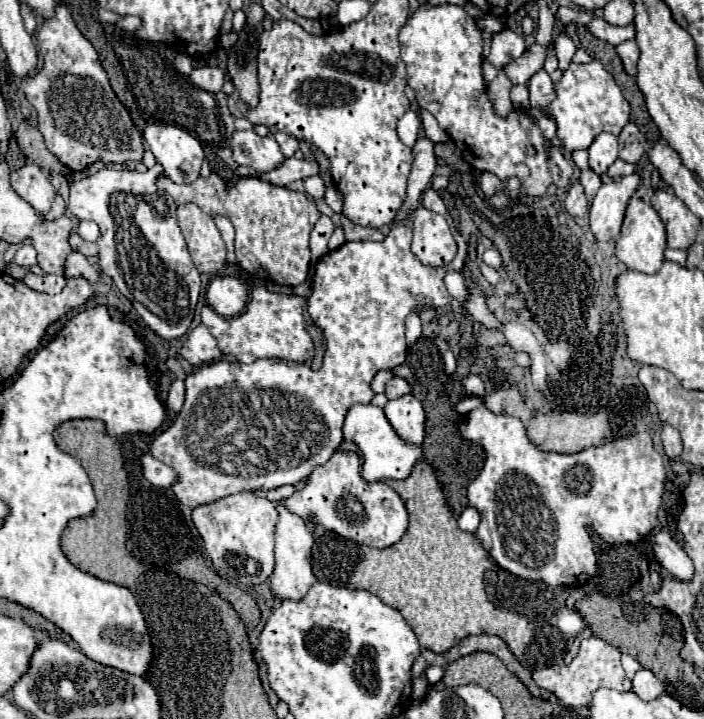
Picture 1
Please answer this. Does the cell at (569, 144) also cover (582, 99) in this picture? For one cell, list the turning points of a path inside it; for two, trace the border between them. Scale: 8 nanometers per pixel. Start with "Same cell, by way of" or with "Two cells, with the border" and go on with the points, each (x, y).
Same cell, by way of (572, 127), (568, 105)

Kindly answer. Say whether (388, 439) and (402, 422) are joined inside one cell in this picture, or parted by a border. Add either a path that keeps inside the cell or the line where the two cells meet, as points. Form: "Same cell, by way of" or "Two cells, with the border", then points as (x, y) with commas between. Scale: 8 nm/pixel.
Two cells, with the border (383, 408), (389, 423), (397, 432), (397, 435), (401, 436), (401, 439), (422, 446)

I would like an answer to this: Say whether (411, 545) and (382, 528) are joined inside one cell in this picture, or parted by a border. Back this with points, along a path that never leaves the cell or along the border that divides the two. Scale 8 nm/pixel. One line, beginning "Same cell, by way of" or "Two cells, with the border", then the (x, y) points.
Two cells, with the border (328, 532), (333, 532), (342, 538), (377, 549), (392, 547), (395, 543), (400, 543), (409, 528), (409, 511), (407, 511), (403, 498), (386, 482)

